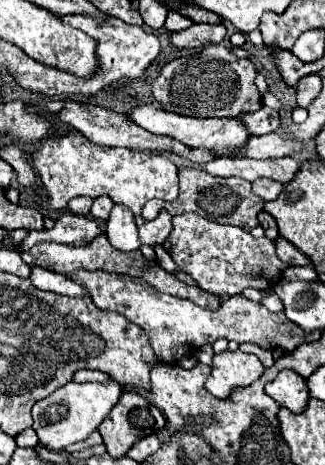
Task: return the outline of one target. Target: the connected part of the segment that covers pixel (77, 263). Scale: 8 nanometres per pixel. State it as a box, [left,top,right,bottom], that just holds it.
[21,233,219,309]

